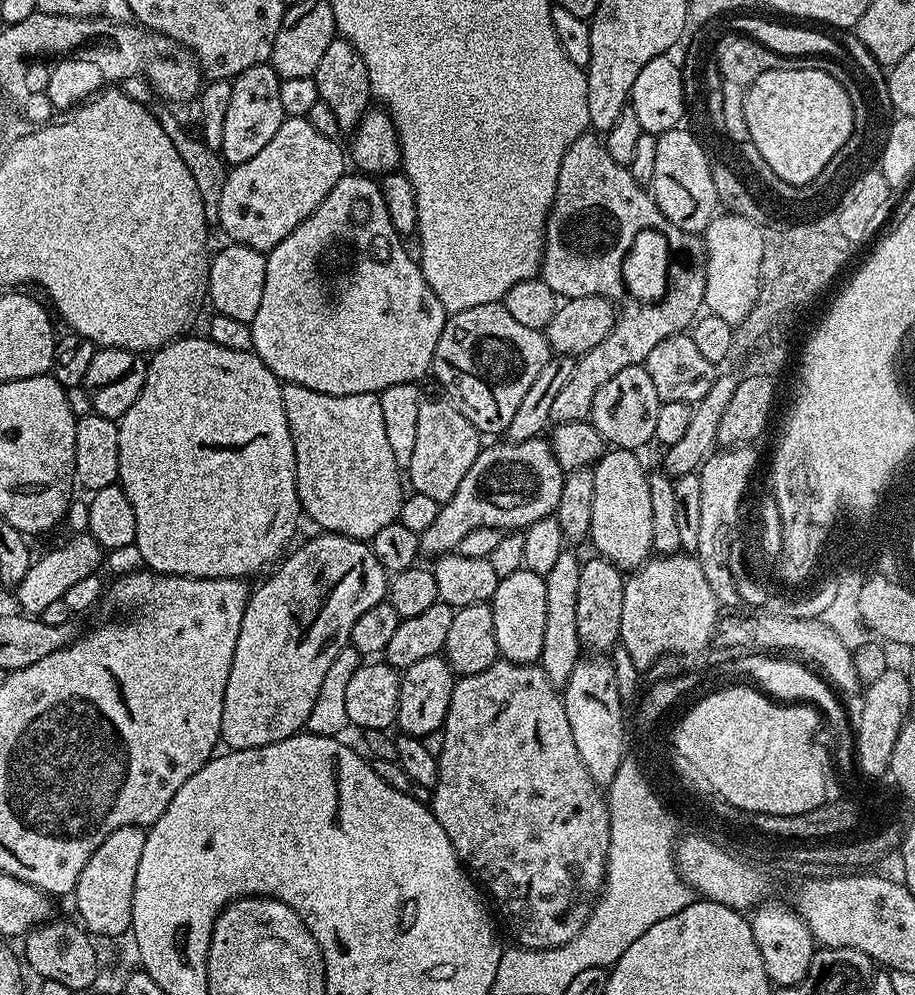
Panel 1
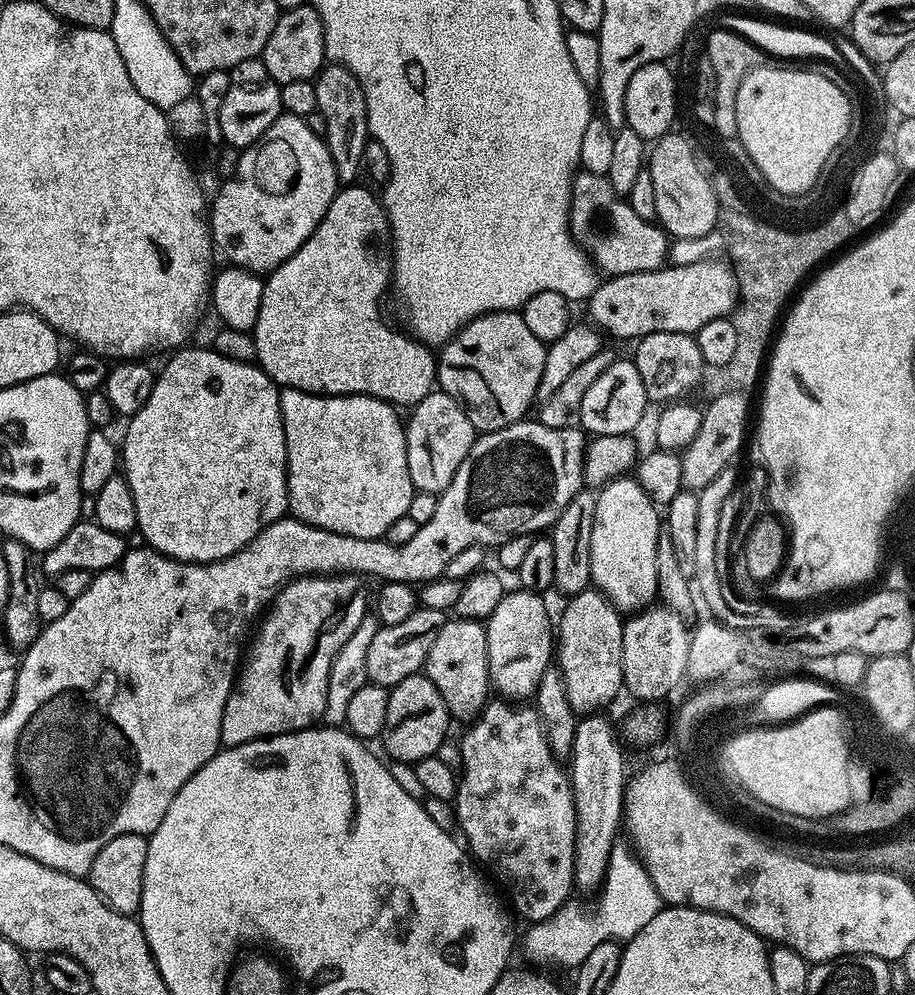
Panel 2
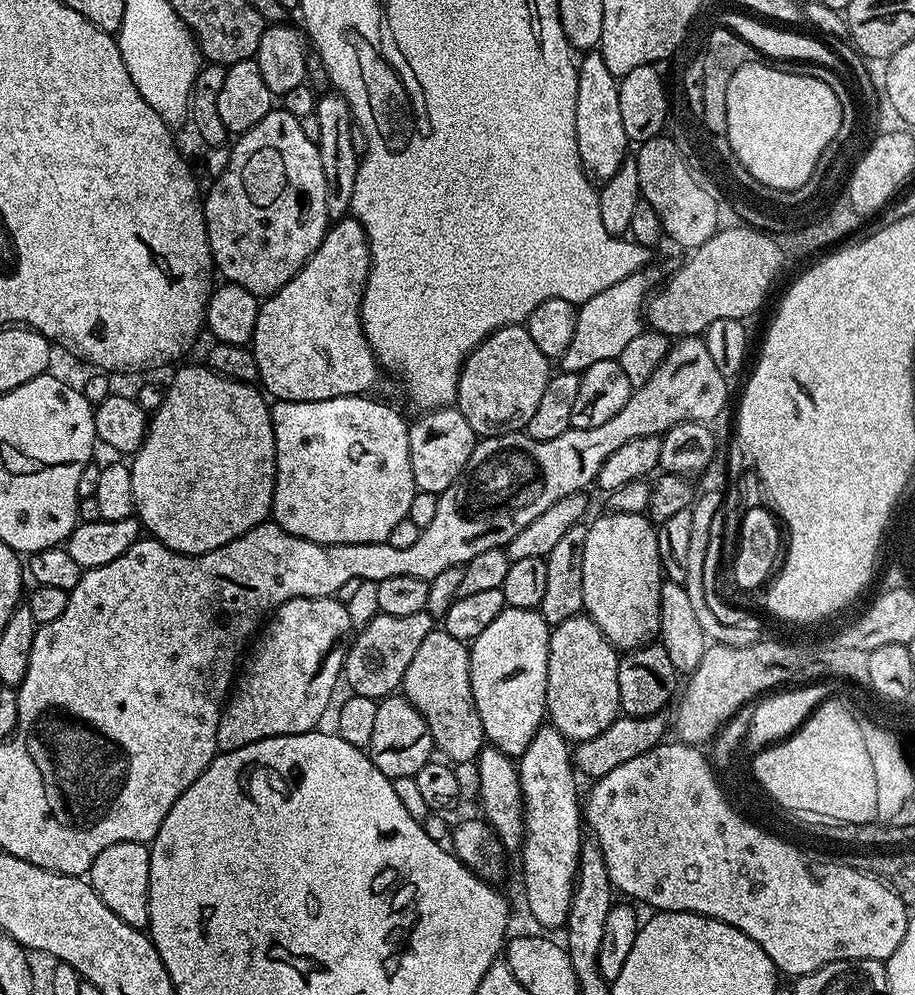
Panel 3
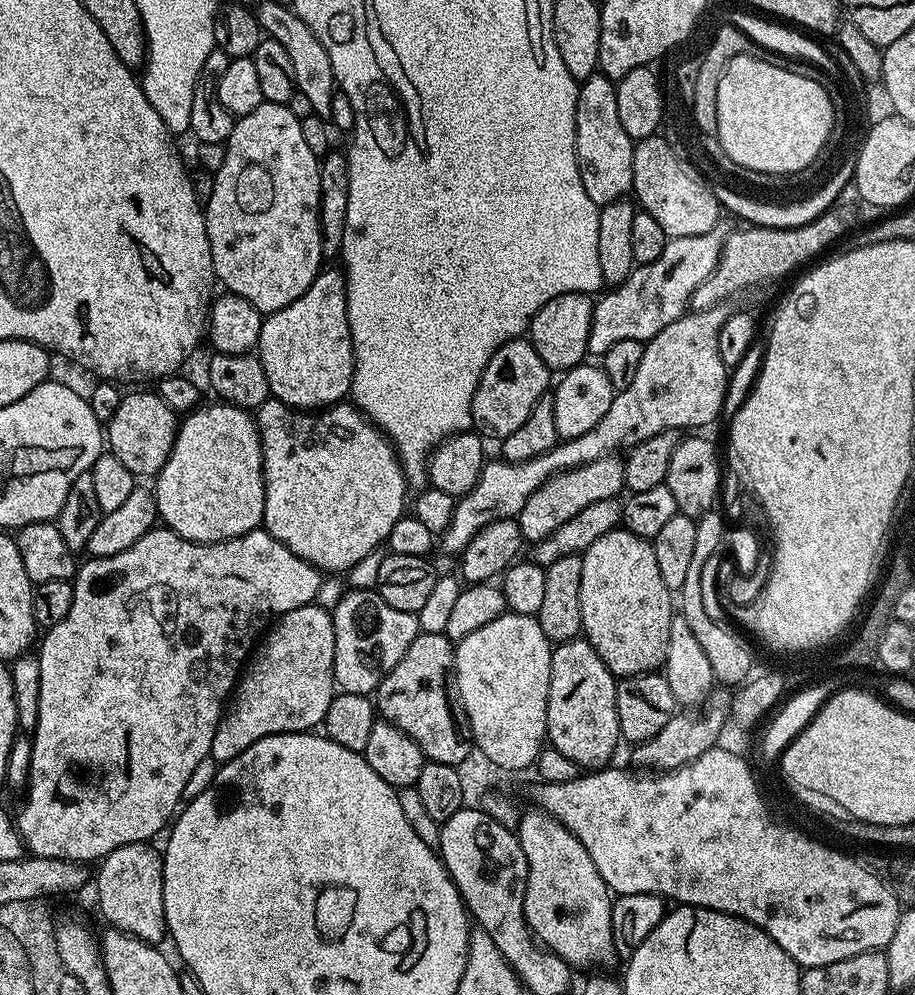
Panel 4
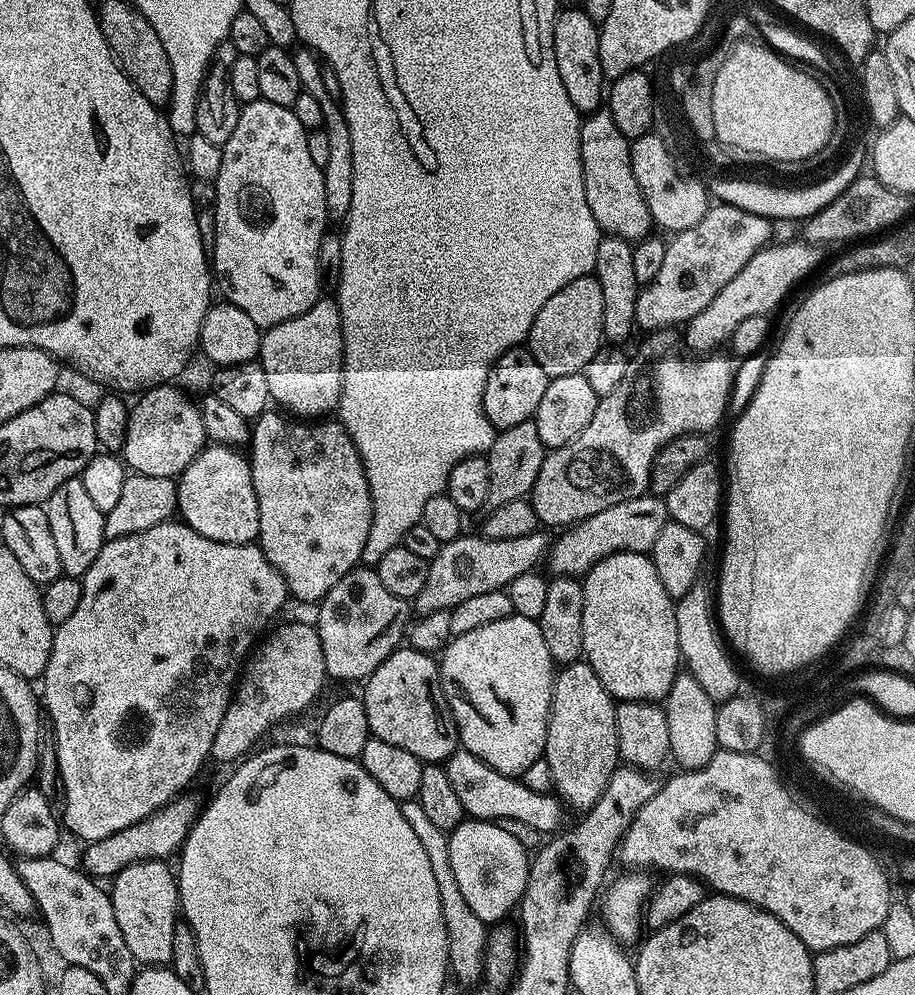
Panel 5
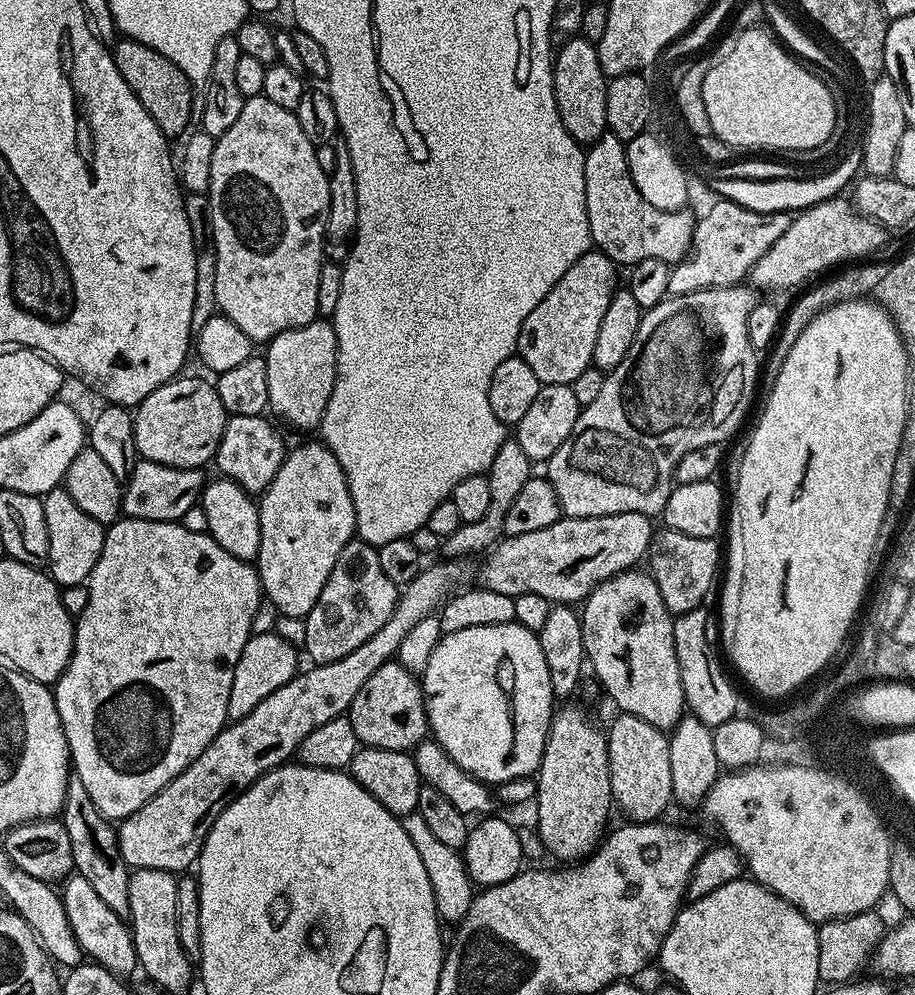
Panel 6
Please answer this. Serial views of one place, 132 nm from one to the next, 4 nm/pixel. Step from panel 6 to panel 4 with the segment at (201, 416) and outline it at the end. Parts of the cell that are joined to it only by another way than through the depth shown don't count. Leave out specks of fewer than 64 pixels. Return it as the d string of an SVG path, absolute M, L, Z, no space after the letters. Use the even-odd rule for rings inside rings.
M144 390L129 391L132 392L129 396L128 393L121 395L114 418L106 422L106 444L112 447L109 448L111 455L116 456L118 462L122 462L122 466L126 466L133 476L152 478L162 470L172 443L176 441L178 416L155 391L140 391Z

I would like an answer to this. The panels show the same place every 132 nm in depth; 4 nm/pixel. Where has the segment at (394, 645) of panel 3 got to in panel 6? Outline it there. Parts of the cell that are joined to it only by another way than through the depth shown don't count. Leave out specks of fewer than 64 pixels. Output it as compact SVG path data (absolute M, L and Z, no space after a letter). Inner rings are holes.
M359 538L342 546L342 554L338 554L338 562L334 562L334 570L330 570L330 578L326 578L326 586L322 586L318 602L314 602L314 610L303 617L306 638L302 648L308 651L312 659L309 661L313 665L334 662L338 658L346 658L350 650L358 650L366 638L378 634L378 630L386 626L397 595L398 585L386 578L382 562L378 562L377 549Z

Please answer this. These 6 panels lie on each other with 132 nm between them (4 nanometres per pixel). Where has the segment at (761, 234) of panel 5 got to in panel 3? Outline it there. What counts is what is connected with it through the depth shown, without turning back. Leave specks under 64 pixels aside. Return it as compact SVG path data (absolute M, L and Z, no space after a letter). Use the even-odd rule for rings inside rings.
M649 266L642 272L630 274L630 278L622 278L622 282L614 282L614 286L606 286L602 294L594 294L594 298L579 305L574 338L570 338L570 346L566 346L558 358L559 371L579 374L594 366L594 362L620 359L626 342L630 342L630 338L638 338L638 334L645 331L646 301L658 284L654 268Z

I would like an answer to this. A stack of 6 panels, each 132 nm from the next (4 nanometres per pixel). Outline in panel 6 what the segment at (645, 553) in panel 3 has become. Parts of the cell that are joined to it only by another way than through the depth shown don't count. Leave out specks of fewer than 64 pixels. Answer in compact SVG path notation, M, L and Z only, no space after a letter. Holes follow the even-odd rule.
M629 570L611 576L588 595L580 612L584 655L590 672L600 679L601 686L620 707L621 713L642 718L642 722L650 722L650 726L661 730L675 729L676 723L686 714L682 670L678 666L678 654L674 646L673 619L672 613L666 610L666 602L662 602L662 594L654 578L644 570Z

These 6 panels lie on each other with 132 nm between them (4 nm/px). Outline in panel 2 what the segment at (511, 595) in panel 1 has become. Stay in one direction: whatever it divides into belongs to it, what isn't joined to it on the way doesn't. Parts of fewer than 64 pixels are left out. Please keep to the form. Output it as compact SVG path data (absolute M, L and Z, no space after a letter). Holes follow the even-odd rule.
M527 590L505 591L502 602L486 621L488 651L488 683L501 697L527 701L535 697L542 674L554 660L554 620L548 617L545 597Z

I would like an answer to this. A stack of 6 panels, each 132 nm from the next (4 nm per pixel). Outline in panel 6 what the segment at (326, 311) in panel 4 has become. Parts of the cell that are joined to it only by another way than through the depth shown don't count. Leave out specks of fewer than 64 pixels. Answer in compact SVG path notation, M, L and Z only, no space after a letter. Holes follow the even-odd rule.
M317 318L306 326L298 326L278 334L267 341L268 352L263 353L266 362L266 383L270 385L269 409L277 412L292 428L319 429L322 418L326 414L326 402L330 402L330 394L336 381L336 331L327 319Z

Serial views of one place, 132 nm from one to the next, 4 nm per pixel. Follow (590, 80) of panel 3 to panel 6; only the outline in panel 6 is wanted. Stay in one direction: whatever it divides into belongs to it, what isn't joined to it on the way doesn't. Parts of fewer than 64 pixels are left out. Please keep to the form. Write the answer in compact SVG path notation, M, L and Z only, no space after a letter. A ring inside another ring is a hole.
M605 131L593 144L587 145L584 177L586 214L593 245L607 254L613 264L631 266L642 262L642 258L662 258L662 262L671 266L685 259L692 242L694 216L688 210L663 212L638 194L638 186L634 186L634 178L630 178L622 142L613 132Z

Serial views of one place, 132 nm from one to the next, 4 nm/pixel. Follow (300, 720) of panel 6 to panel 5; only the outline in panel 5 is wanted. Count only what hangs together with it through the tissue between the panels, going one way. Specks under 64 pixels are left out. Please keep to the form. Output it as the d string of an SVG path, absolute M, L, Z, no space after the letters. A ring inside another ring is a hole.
M537 530L522 538L487 540L482 534L462 534L450 542L441 544L438 554L428 561L428 573L422 590L418 590L414 608L421 616L431 612L447 612L458 607L466 598L477 594L502 592L514 578L539 569L550 551L550 536L547 531ZM181 794L166 806L162 806L154 814L142 818L134 826L126 826L126 830L118 830L118 834L110 834L110 838L91 841L84 852L83 871L93 878L111 878L126 870L134 862L143 860L164 860L168 856L175 857L184 847L184 840L192 829L192 823L200 815L201 801L196 801L189 794Z

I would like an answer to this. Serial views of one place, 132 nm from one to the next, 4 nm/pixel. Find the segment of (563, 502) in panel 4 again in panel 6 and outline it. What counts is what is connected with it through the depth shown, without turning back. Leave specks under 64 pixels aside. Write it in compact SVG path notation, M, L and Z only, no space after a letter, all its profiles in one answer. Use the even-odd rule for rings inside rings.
M743 283L731 284L725 288L703 288L690 294L668 296L658 306L647 309L638 326L638 334L634 334L634 346L630 346L630 354L618 362L614 371L607 373L602 382L602 390L598 399L590 402L590 406L581 408L578 422L574 422L574 430L570 430L570 438L554 450L554 454L546 462L546 479L554 486L554 494L558 494L561 513L565 517L598 518L610 514L642 514L659 517L663 513L666 502L674 487L674 477L678 462L682 462L682 454L690 454L690 450L698 450L698 446L711 444L723 445L740 428L748 407L752 404L752 395L756 392L756 360L757 353L750 346L750 334L746 334L746 322L750 318L750 310L758 303L758 296L751 287Z

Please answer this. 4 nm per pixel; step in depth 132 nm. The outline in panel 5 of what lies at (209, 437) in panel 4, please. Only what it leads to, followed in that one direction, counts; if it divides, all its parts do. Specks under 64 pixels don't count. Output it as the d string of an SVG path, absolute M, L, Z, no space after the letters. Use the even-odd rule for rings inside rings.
M209 443L186 466L186 470L180 473L176 480L176 506L178 516L185 524L189 524L198 534L210 538L214 542L226 542L227 544L250 544L259 537L260 515L258 514L258 498L254 494L254 482L252 481L252 466L247 455L235 447L224 444Z

